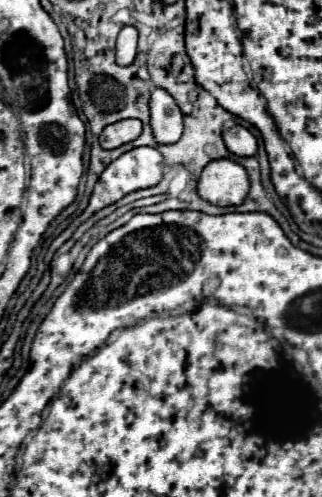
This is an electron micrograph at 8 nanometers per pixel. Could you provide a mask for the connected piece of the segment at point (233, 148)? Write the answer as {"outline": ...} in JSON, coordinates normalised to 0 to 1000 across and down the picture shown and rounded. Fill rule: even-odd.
{"outline":[[[727,254],[696,266],[702,298],[733,314],[789,314],[795,310],[795,278],[752,254]]]}

